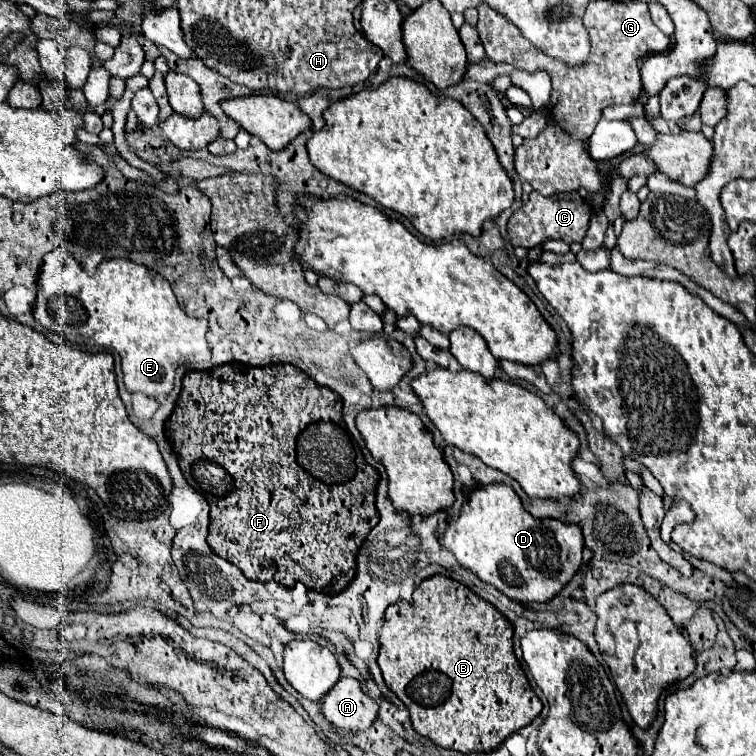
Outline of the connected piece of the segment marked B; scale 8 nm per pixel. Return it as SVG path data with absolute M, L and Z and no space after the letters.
M430 576L426 578L412 594L410 602L398 602L392 604L386 614L384 614L384 626L380 632L380 656L378 656L378 666L382 670L382 676L386 680L386 686L406 704L410 718L412 718L412 726L414 730L424 736L430 738L436 746L442 748L450 748L462 754L470 754L470 752L492 752L496 750L508 736L512 736L514 732L518 732L520 728L528 726L540 712L542 712L542 702L540 698L534 694L534 690L530 688L516 656L514 656L514 648L512 648L512 624L486 600L482 600L480 596L476 596L468 586L446 578L446 576Z

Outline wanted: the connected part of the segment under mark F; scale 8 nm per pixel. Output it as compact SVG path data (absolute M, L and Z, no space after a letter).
M232 362L232 364L212 368L212 370L202 370L202 372L194 370L194 372L188 372L184 376L178 404L176 404L172 416L166 422L166 438L168 438L168 442L172 444L172 448L178 456L178 464L182 468L184 478L188 480L190 486L200 490L210 504L208 544L218 556L222 556L224 560L238 566L244 572L244 576L250 578L250 580L258 580L258 582L274 580L274 582L278 582L280 586L286 586L286 588L292 588L296 582L302 582L310 590L316 590L316 592L322 592L322 594L338 594L344 588L348 588L350 582L356 578L356 572L358 572L356 554L358 554L364 538L368 536L368 532L378 524L378 512L376 512L376 506L374 506L376 496L374 494L376 494L376 486L380 482L380 476L374 474L370 478L370 476L364 476L364 472L356 470L356 476L350 482L324 484L324 482L312 478L308 472L304 472L296 462L296 438L312 422L344 422L342 420L342 398L336 392L332 392L330 388L318 386L300 368L290 366L290 364L252 368L252 366L246 366L246 364Z

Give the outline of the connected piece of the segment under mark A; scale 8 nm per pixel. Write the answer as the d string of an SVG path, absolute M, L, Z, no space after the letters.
M340 678L338 684L322 698L322 714L336 728L360 732L376 720L378 704L360 690L358 680Z

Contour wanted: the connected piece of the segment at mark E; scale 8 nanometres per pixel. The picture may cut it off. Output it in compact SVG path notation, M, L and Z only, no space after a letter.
M60 248L46 254L40 276L38 276L38 298L36 298L36 306L34 306L34 318L42 328L58 332L68 342L76 342L80 336L94 338L96 342L106 342L106 350L114 350L112 355L119 395L129 416L133 414L130 392L132 394L140 392L150 398L166 396L174 388L172 380L174 380L174 372L180 364L196 362L198 358L210 360L210 346L206 342L208 322L204 318L190 318L178 306L170 284L158 272L154 272L146 266L134 264L126 258L104 260L98 264L96 274L90 276L82 270L82 266L76 262L76 258L72 254L60 250Z

